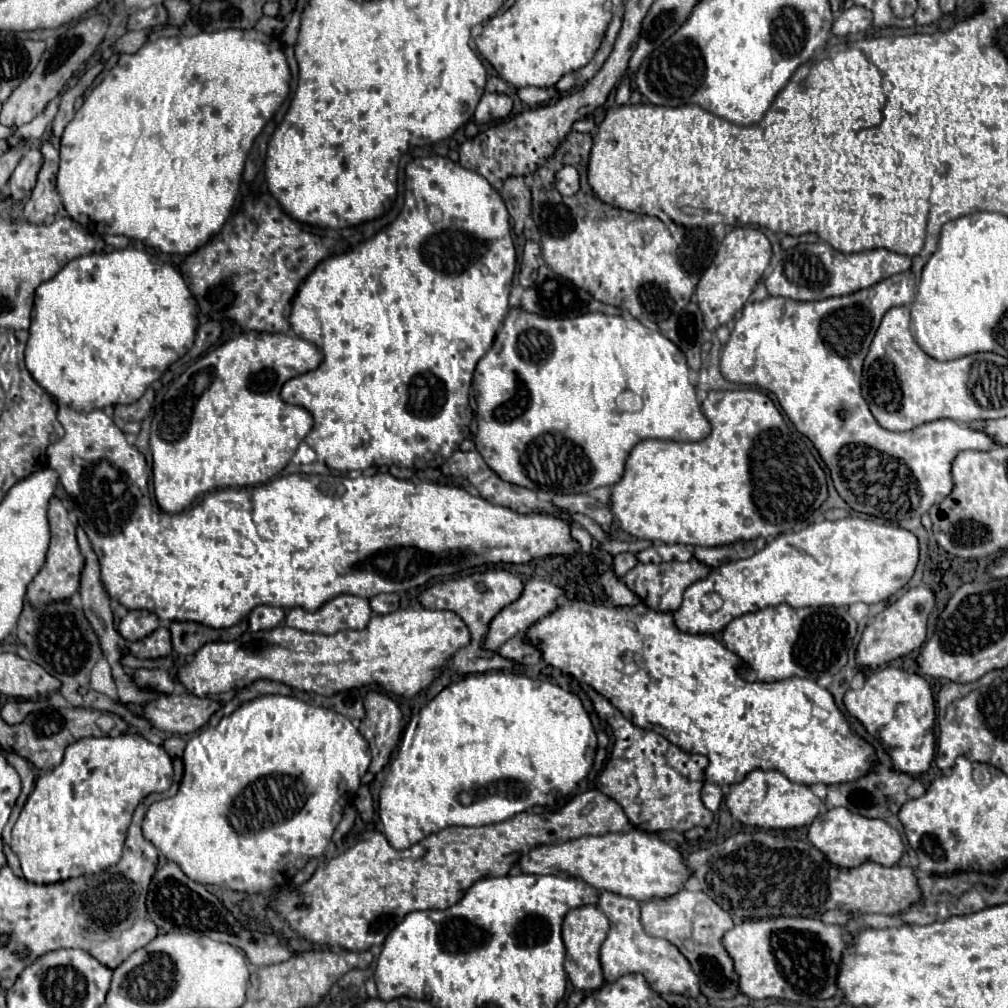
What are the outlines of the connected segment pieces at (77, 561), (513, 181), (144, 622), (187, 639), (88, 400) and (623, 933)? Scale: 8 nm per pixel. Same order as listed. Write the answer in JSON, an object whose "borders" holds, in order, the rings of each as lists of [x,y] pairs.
{"borders":[[[[58,498],[50,500],[48,520],[50,520],[52,538],[50,538],[50,550],[46,554],[46,564],[38,572],[38,576],[30,582],[28,594],[26,594],[28,602],[34,608],[44,608],[46,604],[72,598],[72,594],[80,588],[80,576],[82,576],[82,570],[84,570],[84,556],[82,556],[80,546],[76,542],[76,526],[68,520],[68,512]]],[[[512,176],[512,178],[508,178],[504,182],[502,200],[508,206],[508,212],[510,212],[512,220],[514,220],[516,234],[520,234],[522,228],[524,228],[524,220],[530,214],[530,204],[532,204],[530,190],[524,184],[524,178],[522,176]]],[[[130,610],[122,622],[118,624],[118,632],[128,640],[142,640],[146,638],[150,632],[154,632],[154,628],[160,626],[160,620],[154,612],[150,610]]],[[[172,622],[170,632],[174,652],[184,656],[194,656],[202,648],[202,644],[222,638],[220,630],[200,626],[198,622]]],[[[124,248],[124,250],[106,252],[106,254],[80,256],[80,258],[70,260],[54,278],[50,278],[48,282],[42,282],[36,288],[36,300],[34,300],[32,324],[30,324],[30,338],[28,338],[28,344],[26,344],[26,368],[30,370],[34,380],[38,380],[38,384],[42,384],[42,388],[46,388],[46,392],[58,404],[66,404],[66,406],[70,406],[78,412],[92,412],[96,408],[116,406],[116,404],[132,404],[146,392],[146,388],[152,382],[156,382],[164,374],[164,370],[172,362],[176,362],[180,356],[184,356],[192,348],[196,326],[198,326],[196,300],[194,300],[192,292],[188,290],[182,274],[172,264],[162,262],[156,256],[152,256],[144,250],[138,250],[138,248]]],[[[602,892],[598,898],[598,908],[610,920],[610,932],[600,948],[600,962],[604,970],[604,978],[608,982],[618,980],[618,976],[640,972],[646,976],[648,984],[660,994],[682,994],[696,998],[698,978],[694,976],[688,960],[680,954],[680,950],[664,938],[654,938],[644,932],[640,924],[640,902],[634,898],[618,896],[614,892]]]]}

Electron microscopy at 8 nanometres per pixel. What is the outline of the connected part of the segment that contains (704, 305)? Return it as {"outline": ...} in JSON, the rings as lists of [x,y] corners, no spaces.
{"outline":[[[734,228],[726,238],[722,240],[712,264],[702,274],[698,286],[696,286],[696,298],[698,306],[704,316],[704,326],[708,330],[716,330],[722,324],[728,324],[734,314],[746,304],[750,298],[754,286],[762,278],[764,270],[768,268],[772,258],[770,240],[764,236],[764,232],[756,228]]]}

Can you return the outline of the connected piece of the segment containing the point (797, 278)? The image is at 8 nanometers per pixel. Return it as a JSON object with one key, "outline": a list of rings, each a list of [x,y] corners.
{"outline":[[[814,242],[814,244],[798,244],[796,248],[790,248],[784,252],[784,258],[776,264],[776,268],[766,276],[766,288],[770,296],[786,296],[794,300],[824,300],[830,296],[844,296],[858,292],[862,288],[874,286],[876,282],[910,270],[912,258],[902,256],[890,250],[868,250],[850,254],[844,258],[846,262],[840,262],[840,266],[834,266],[834,250],[826,244]]]}

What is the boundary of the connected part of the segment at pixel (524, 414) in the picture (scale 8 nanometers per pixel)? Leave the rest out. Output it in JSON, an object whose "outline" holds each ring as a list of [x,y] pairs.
{"outline":[[[512,308],[504,320],[504,326],[496,334],[494,346],[486,352],[486,356],[480,358],[474,370],[472,392],[478,406],[476,410],[478,432],[474,438],[476,448],[486,460],[486,464],[502,480],[530,488],[534,492],[546,492],[554,496],[556,494],[586,494],[600,486],[614,486],[622,478],[626,456],[640,440],[660,438],[660,440],[676,440],[676,442],[698,442],[710,434],[710,422],[700,408],[700,402],[696,398],[696,388],[690,384],[688,374],[690,374],[690,368],[686,364],[686,356],[682,354],[682,350],[672,340],[668,340],[662,332],[642,326],[636,318],[626,320],[622,316],[606,316],[602,312],[590,312],[570,320],[546,320],[542,316],[530,316],[528,312],[522,312],[522,308]]]}

